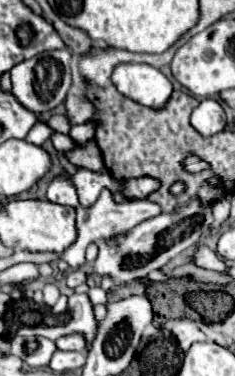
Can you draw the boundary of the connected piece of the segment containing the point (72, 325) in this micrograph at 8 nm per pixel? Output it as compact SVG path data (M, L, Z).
M86 293L70 295L68 297L68 313L70 313L70 319L65 324L54 327L45 325L35 327L22 326L17 331L17 334L23 337L43 336L55 341L63 335L78 333L78 335L84 337L86 351L88 351L92 347L92 341L98 335L98 325L100 325L100 321L94 315L94 305L92 305L90 297Z

